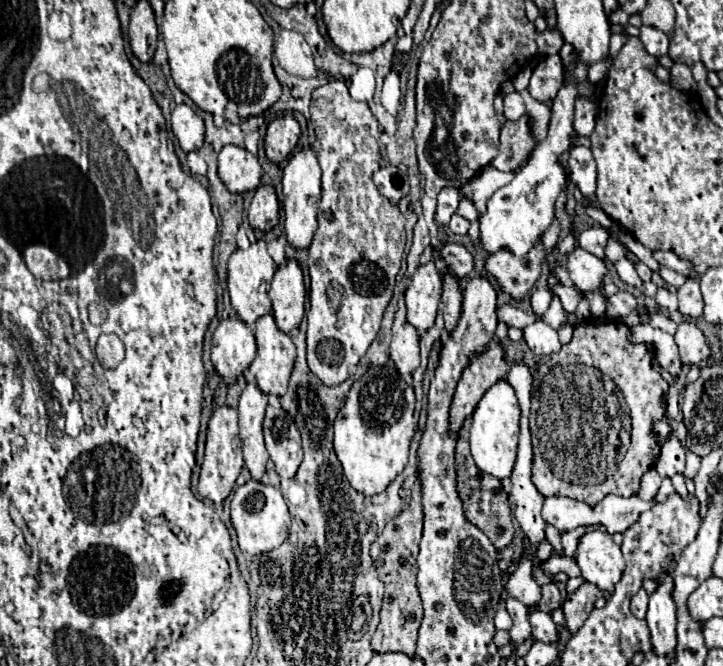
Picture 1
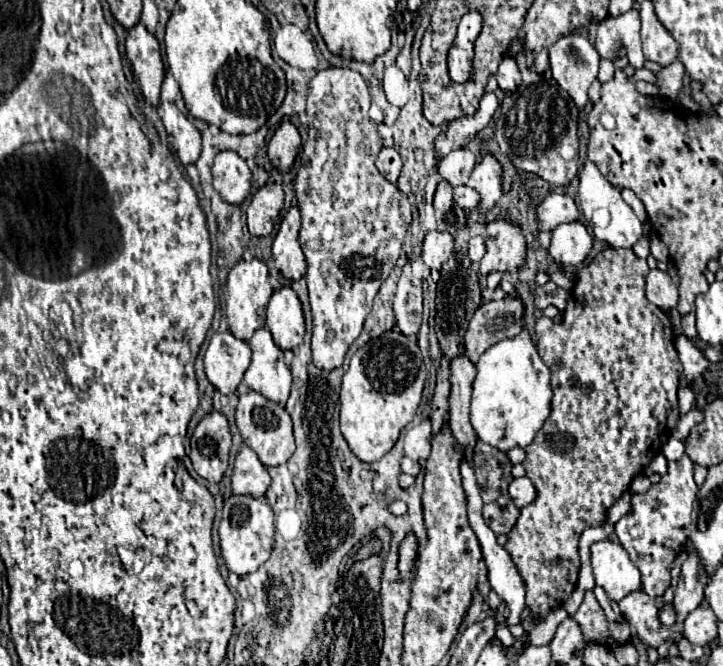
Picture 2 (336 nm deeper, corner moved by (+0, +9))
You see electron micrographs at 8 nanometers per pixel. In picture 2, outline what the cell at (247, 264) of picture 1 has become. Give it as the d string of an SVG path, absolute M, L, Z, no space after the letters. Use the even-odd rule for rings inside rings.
M240 259L228 273L226 283L226 319L232 335L248 341L256 329L266 323L266 305L272 295L272 287L268 283L268 267L262 259Z

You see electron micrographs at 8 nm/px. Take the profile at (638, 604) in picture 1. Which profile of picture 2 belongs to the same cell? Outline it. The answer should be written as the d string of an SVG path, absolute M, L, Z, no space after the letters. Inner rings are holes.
M634 591L634 593L626 595L618 603L618 607L624 613L624 617L628 619L630 627L632 627L632 635L640 637L650 647L658 647L666 639L660 629L656 603L644 591Z

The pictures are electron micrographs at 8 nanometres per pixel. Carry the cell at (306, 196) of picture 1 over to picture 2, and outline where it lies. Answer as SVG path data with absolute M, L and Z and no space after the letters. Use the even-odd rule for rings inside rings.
M292 205L286 213L286 217L280 223L280 229L276 233L272 255L276 259L276 269L286 279L300 279L306 273L306 259L298 243L302 217L298 205Z

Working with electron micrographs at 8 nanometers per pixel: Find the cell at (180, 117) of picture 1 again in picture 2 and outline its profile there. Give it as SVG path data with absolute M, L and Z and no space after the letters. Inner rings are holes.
M162 101L158 111L180 163L196 163L196 159L200 157L200 131L196 129L196 125L174 103Z

